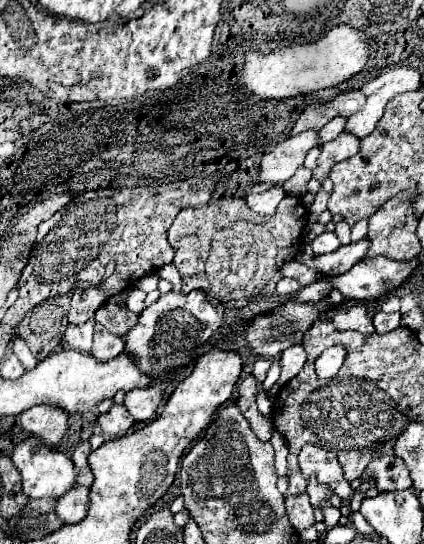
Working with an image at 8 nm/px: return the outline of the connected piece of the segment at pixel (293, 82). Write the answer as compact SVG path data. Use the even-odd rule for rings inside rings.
M349 24L335 26L327 32L325 38L319 38L311 44L295 44L283 50L273 50L269 54L249 52L245 56L239 82L243 88L253 92L257 98L267 100L289 100L301 94L311 94L323 88L333 88L355 74L359 74L369 58L371 44L369 38Z

